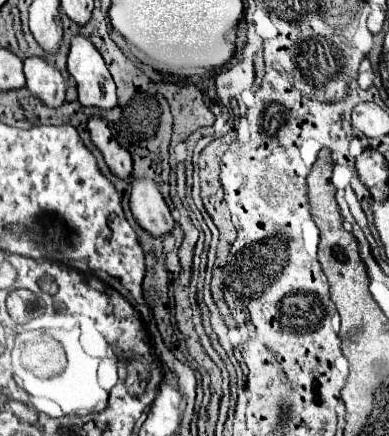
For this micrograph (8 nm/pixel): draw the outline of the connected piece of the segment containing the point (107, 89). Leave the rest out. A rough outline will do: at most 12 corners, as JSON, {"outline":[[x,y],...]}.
{"outline":[[85,35],[71,39],[67,69],[79,101],[117,105],[111,73]]}

